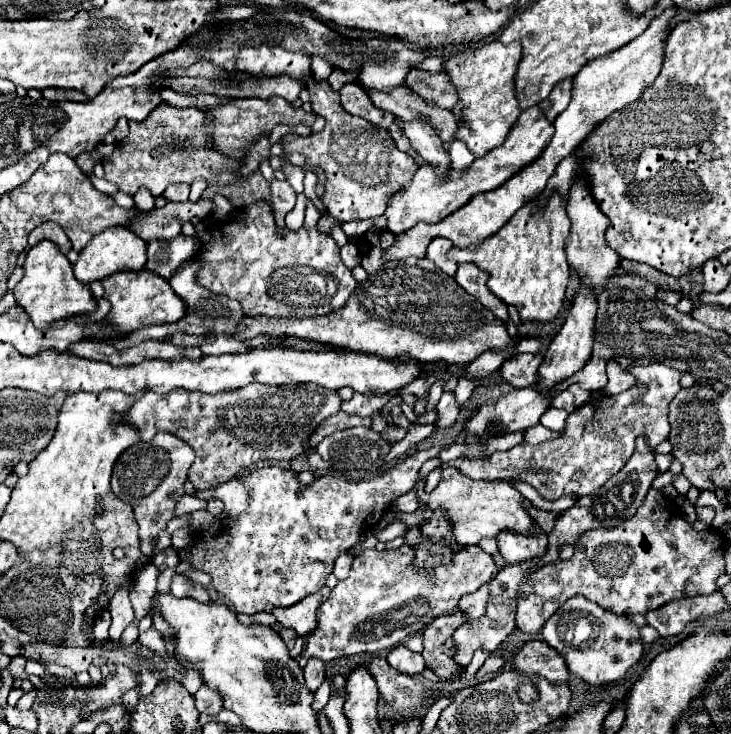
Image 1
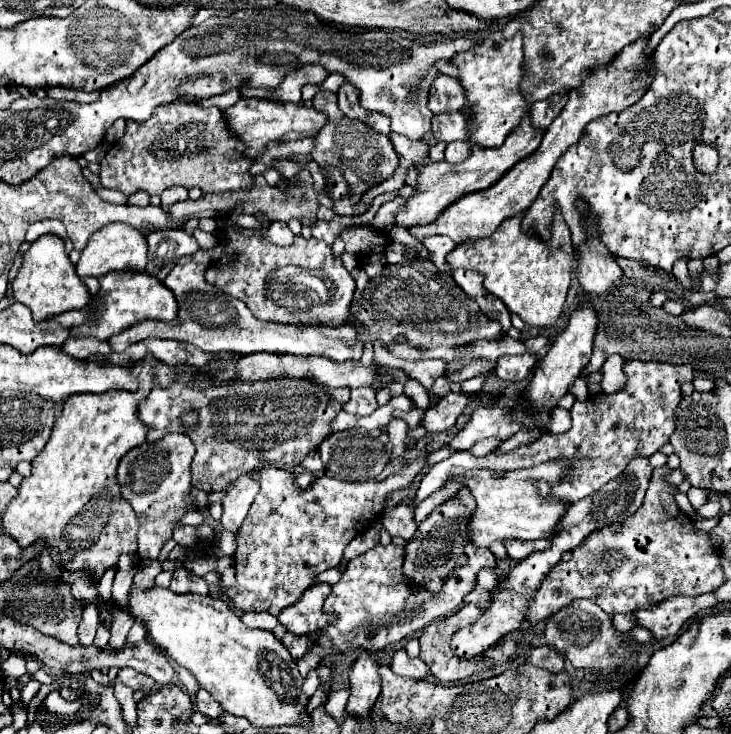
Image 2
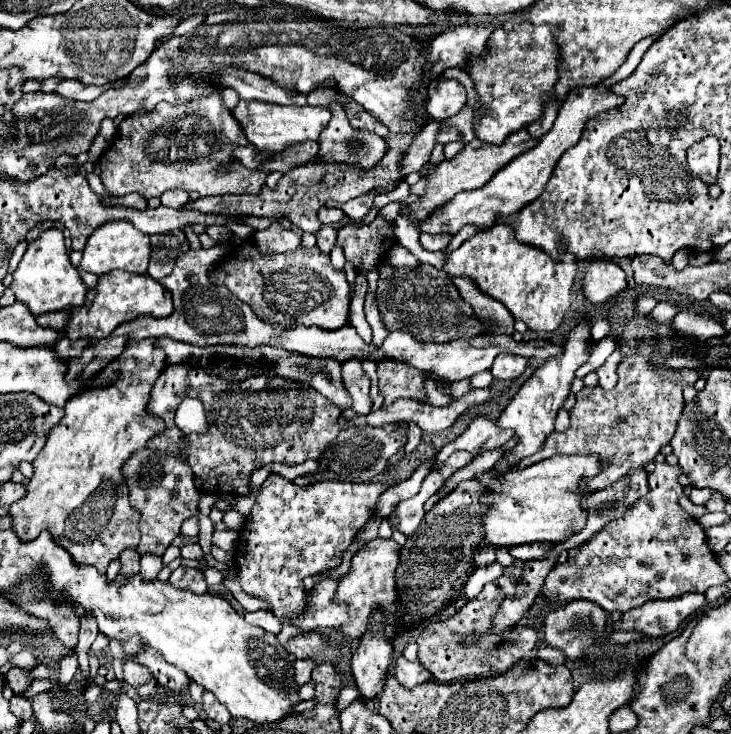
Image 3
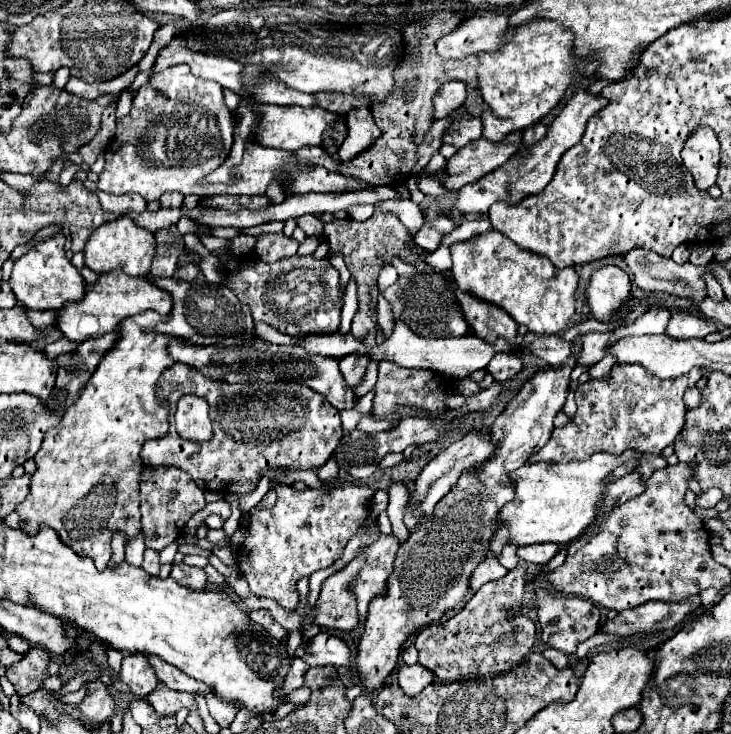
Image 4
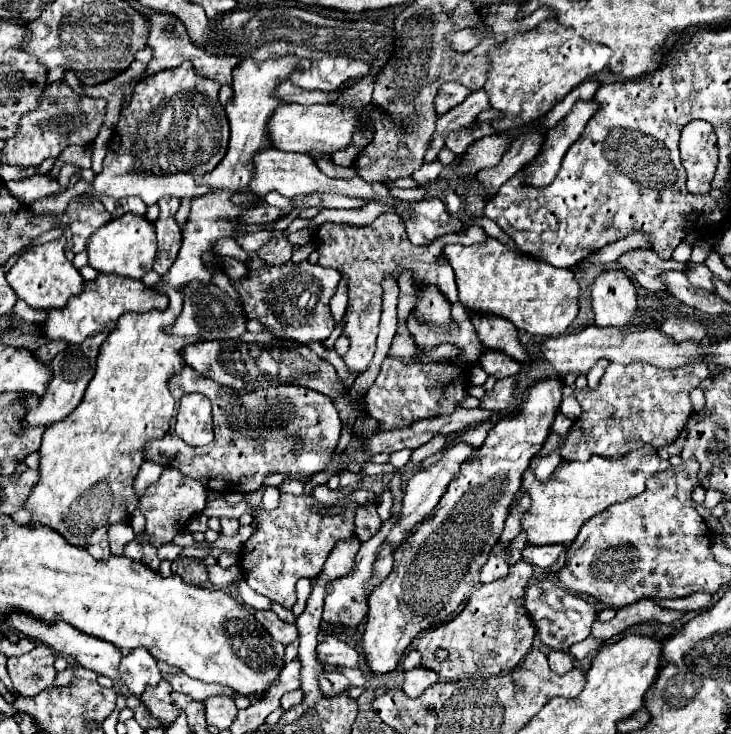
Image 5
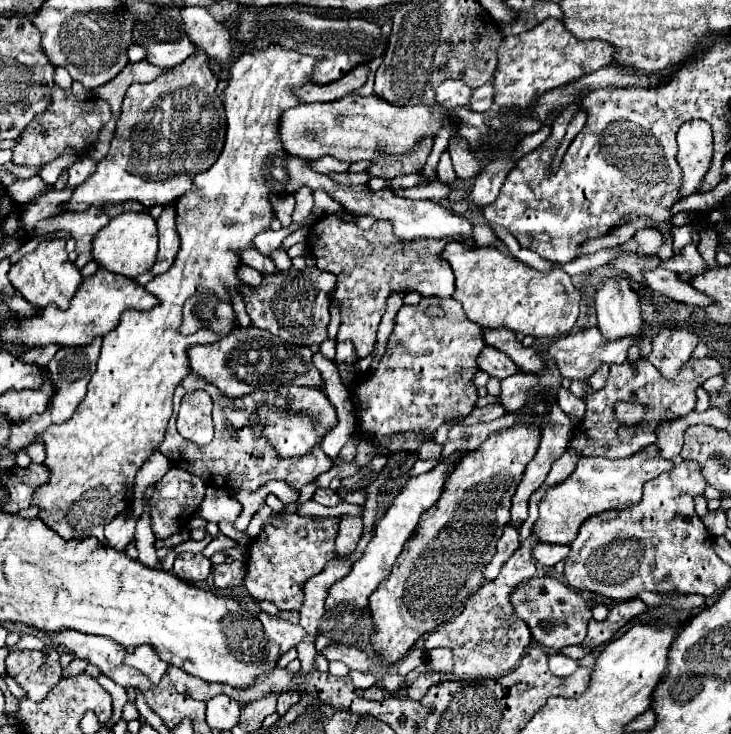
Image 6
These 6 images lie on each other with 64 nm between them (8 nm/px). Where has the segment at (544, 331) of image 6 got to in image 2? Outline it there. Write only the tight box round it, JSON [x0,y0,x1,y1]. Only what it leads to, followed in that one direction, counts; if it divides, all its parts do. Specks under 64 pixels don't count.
[446,212,576,326]

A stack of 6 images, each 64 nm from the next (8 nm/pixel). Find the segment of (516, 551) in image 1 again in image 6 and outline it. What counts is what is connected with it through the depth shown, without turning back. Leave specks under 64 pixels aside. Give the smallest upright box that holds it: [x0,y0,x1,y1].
[532,544,570,566]

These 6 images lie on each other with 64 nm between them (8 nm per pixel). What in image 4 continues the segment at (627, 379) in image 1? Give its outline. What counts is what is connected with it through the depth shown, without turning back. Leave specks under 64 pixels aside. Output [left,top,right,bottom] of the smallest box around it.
[588,356,616,380]

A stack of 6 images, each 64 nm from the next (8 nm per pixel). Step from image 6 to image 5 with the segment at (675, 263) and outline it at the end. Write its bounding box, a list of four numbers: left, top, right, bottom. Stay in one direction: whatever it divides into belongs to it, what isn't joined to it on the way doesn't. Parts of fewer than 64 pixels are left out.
[688,262,714,292]

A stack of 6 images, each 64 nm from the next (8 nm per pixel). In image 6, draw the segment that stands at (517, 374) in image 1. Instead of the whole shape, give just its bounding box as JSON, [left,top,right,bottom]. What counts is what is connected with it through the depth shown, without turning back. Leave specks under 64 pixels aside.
[478,346,516,380]

